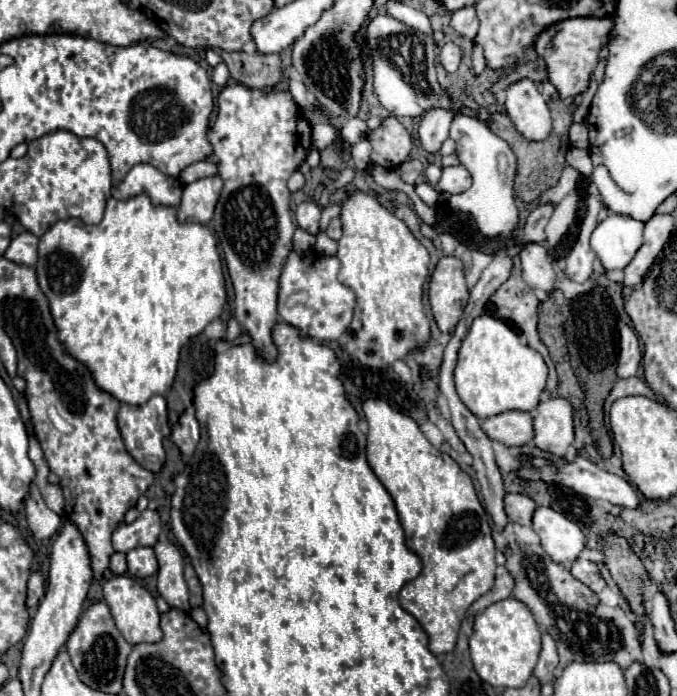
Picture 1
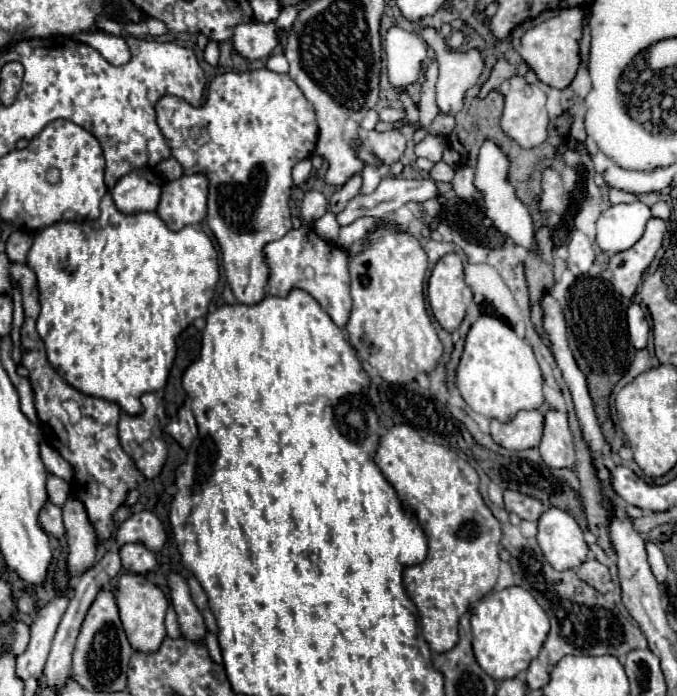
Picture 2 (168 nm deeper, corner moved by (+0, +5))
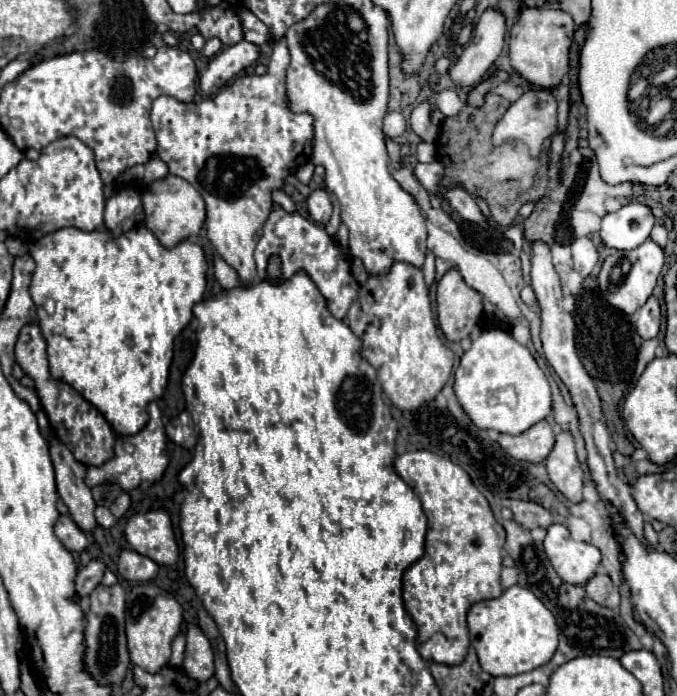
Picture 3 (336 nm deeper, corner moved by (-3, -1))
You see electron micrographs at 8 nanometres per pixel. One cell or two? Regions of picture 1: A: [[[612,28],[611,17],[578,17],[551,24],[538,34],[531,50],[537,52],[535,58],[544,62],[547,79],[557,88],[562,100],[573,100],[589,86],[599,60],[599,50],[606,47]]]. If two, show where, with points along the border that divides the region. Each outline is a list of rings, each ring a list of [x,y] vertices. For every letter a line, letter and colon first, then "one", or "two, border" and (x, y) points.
A: one

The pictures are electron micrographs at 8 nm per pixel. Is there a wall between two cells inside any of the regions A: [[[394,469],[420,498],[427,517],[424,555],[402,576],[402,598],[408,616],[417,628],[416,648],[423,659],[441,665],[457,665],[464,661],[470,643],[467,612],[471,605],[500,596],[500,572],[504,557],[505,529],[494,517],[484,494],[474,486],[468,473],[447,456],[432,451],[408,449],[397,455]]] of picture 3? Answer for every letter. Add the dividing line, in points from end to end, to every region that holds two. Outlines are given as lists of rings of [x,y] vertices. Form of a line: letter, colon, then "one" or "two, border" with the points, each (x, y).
A: one

